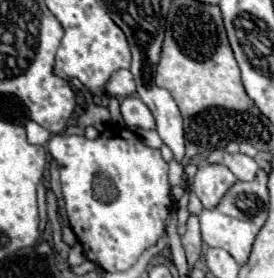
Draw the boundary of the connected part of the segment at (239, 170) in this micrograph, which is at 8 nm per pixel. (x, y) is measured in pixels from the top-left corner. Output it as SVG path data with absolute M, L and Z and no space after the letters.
M236 152L236 154L224 154L222 162L224 162L224 166L230 168L230 172L238 180L254 180L256 170L258 170L258 164L250 156L240 154L240 152Z

